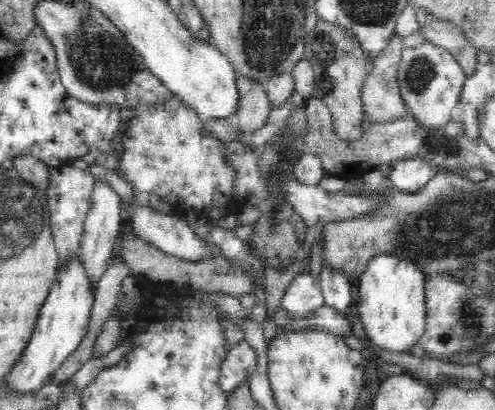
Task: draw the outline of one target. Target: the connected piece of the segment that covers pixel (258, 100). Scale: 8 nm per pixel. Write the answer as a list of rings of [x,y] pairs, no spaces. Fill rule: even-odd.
[[[237,74],[237,89],[240,92],[240,104],[230,121],[237,125],[243,134],[252,134],[267,124],[271,103],[263,84]]]

